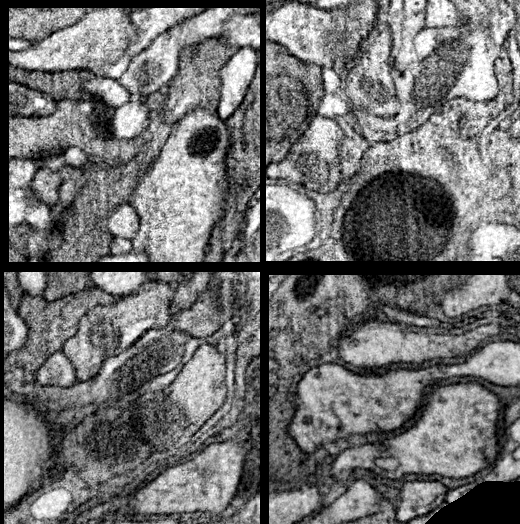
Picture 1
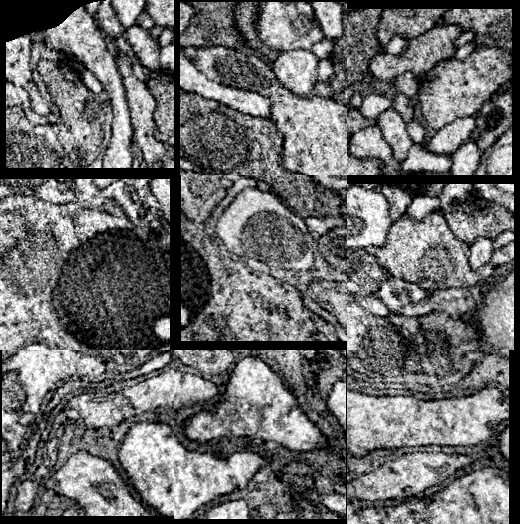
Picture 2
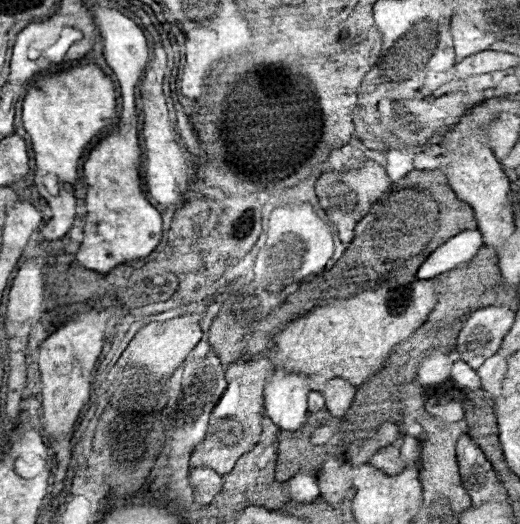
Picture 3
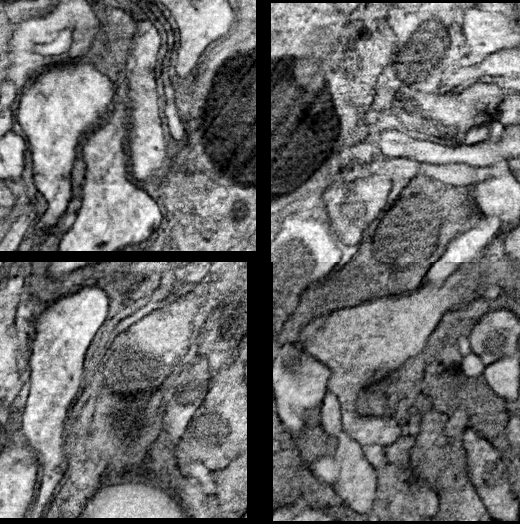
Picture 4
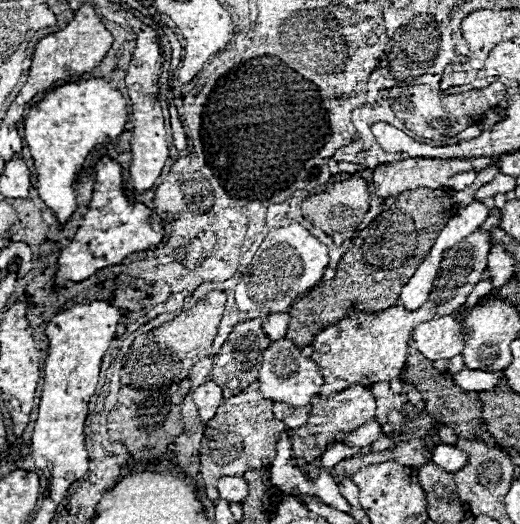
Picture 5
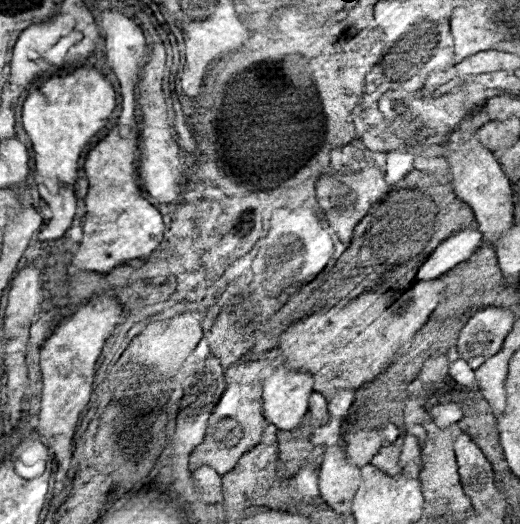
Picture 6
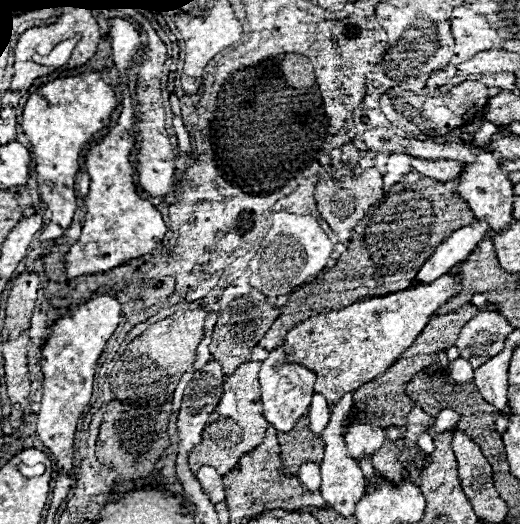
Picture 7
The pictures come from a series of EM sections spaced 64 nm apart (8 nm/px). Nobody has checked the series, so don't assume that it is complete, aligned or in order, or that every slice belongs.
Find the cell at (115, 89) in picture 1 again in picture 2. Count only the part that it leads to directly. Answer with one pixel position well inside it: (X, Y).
(323, 49)

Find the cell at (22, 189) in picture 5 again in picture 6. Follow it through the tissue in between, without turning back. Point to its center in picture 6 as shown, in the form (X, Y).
(12, 157)

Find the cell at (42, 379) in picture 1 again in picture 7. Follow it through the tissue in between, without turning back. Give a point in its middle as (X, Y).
(207, 477)

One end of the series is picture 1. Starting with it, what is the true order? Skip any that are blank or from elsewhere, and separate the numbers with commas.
1, 3, 6, 7, 4, 2, 5

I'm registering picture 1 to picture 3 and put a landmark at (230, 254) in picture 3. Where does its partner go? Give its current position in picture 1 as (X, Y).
(282, 302)

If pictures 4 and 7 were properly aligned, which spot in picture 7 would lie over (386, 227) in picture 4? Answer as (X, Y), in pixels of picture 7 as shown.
(376, 225)

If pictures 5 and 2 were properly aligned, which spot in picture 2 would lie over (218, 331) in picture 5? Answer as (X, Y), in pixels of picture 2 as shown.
(344, 278)

